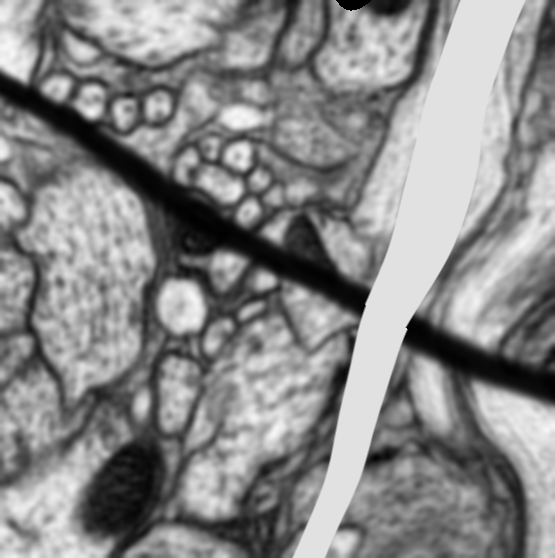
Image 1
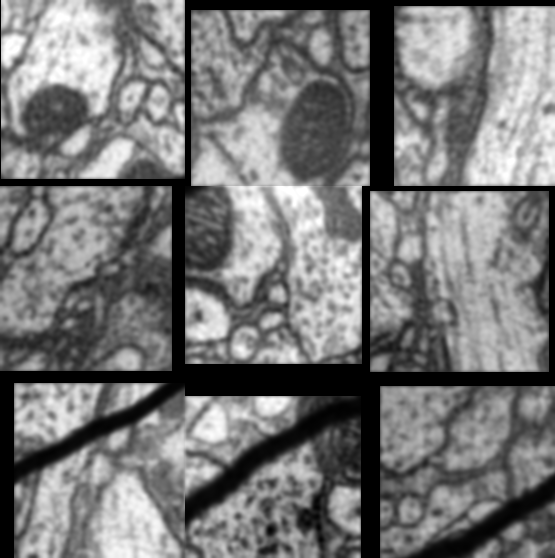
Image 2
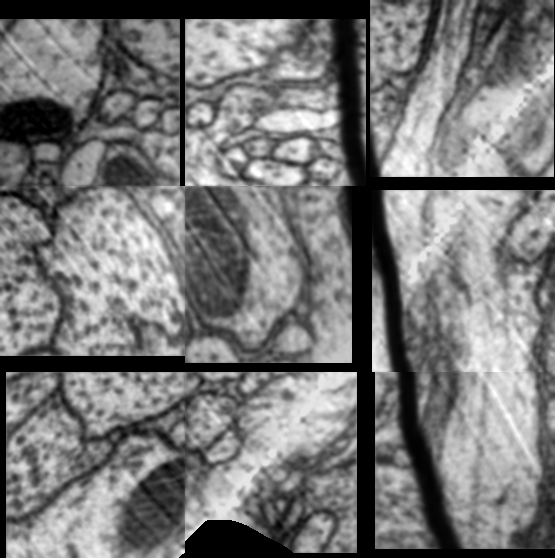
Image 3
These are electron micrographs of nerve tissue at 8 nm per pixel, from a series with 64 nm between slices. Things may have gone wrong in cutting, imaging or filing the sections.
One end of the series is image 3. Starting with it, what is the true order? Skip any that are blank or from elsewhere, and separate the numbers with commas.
3, 1, 2

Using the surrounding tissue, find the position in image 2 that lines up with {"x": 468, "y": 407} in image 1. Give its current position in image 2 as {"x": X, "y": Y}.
{"x": 490, "y": 32}

